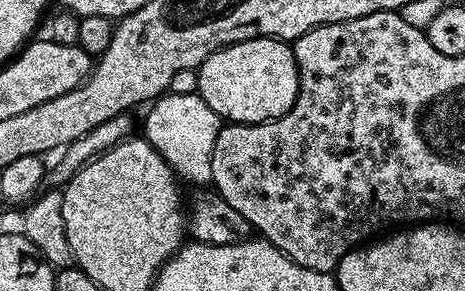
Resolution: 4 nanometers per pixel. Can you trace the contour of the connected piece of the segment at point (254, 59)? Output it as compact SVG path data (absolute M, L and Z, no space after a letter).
M254 38L253 40L238 42L232 46L222 46L217 52L208 56L197 69L199 72L199 97L205 100L205 104L209 104L209 108L213 108L213 112L219 114L220 119L231 124L237 122L270 122L273 118L279 118L283 114L289 113L295 103L295 97L299 95L299 65L295 62L295 51L288 43L278 38Z

